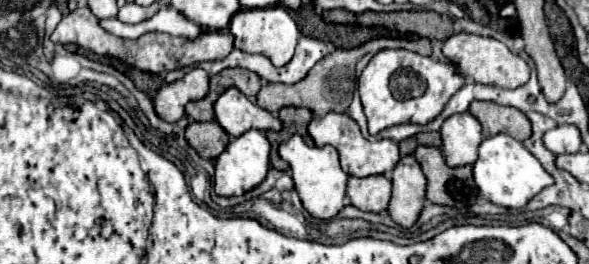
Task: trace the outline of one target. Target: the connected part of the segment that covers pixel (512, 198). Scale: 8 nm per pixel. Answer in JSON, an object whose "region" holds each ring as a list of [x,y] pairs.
{"region":[[[506,133],[492,135],[480,143],[478,159],[472,165],[472,173],[480,195],[502,207],[524,207],[534,195],[554,183],[554,179],[544,171],[540,161],[520,141]]]}

